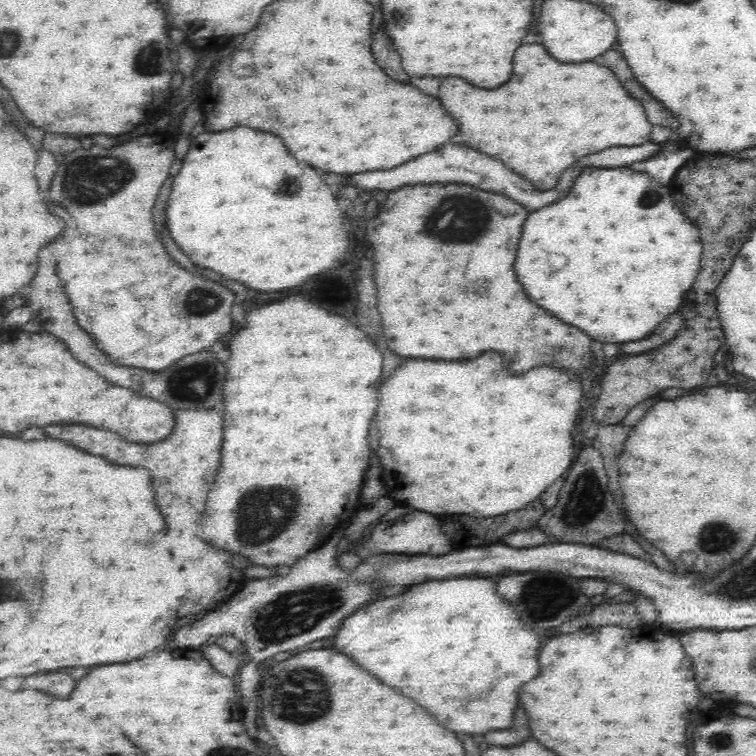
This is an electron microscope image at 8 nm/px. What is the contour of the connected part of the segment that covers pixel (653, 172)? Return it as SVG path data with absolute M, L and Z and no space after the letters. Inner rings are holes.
M680 141L664 142L664 150L650 160L635 162L632 170L646 172L662 186L670 186L678 170L686 164L686 160L694 154L694 149L682 145Z

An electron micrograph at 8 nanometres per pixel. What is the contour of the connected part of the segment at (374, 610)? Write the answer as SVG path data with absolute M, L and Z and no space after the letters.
M454 578L454 580L442 580L438 584L436 582L428 582L428 584L422 584L422 586L412 586L406 594L394 596L394 598L386 598L386 600L378 600L378 602L362 608L362 610L358 609L355 614L348 616L348 618L345 618L341 622L336 632L338 632L336 634L336 650L340 650L346 656L352 656L356 664L360 664L364 670L372 672L374 676L382 678L382 682L386 682L388 686L400 688L402 694L406 694L408 698L412 698L420 706L424 706L432 716L436 716L436 720L442 726L448 726L448 730L452 730L452 732L486 734L490 730L506 730L508 726L512 726L514 710L518 708L516 692L524 684L528 684L530 680L534 680L536 674L538 674L538 662L536 662L538 638L536 638L536 634L532 634L530 630L524 628L524 624L520 624L520 620L514 614L512 606L510 604L506 606L506 601L497 592L494 580L492 581L488 578Z

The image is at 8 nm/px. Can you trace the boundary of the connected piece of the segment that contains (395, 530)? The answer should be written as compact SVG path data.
M410 510L404 516L398 516L395 520L377 522L378 526L374 528L372 538L358 548L358 556L360 559L366 558L373 554L409 554L409 555L428 555L442 556L449 553L451 543L442 534L441 526L438 526L438 520L432 518L426 512L420 510Z

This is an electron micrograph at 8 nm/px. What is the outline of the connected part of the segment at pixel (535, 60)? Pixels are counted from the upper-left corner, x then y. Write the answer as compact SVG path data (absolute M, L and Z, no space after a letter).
M540 44L520 46L514 54L514 70L506 84L496 90L472 88L462 78L444 78L438 92L440 104L448 116L456 120L460 136L472 148L496 156L504 166L530 180L538 190L548 190L558 176L572 166L580 156L588 156L612 146L640 146L648 140L650 124L638 102L634 102L608 68L598 68L592 62L578 66L562 66L554 62Z

